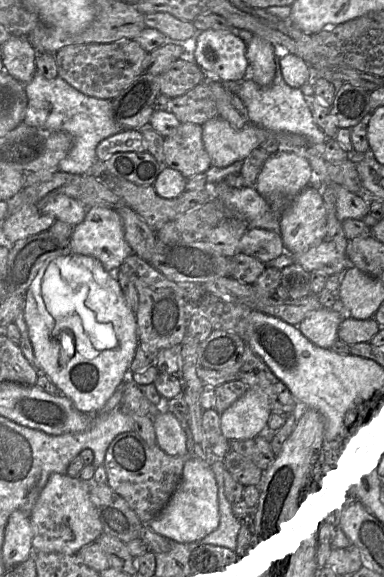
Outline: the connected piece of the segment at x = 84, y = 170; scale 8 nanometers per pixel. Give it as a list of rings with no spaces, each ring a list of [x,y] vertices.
[[[36,72],[32,80],[25,84],[28,98],[23,122],[26,125],[52,131],[64,131],[73,138],[73,146],[68,155],[60,161],[59,171],[70,174],[87,174],[97,159],[96,148],[105,138],[121,130],[113,118],[112,100],[87,96],[59,76],[46,79]]]

